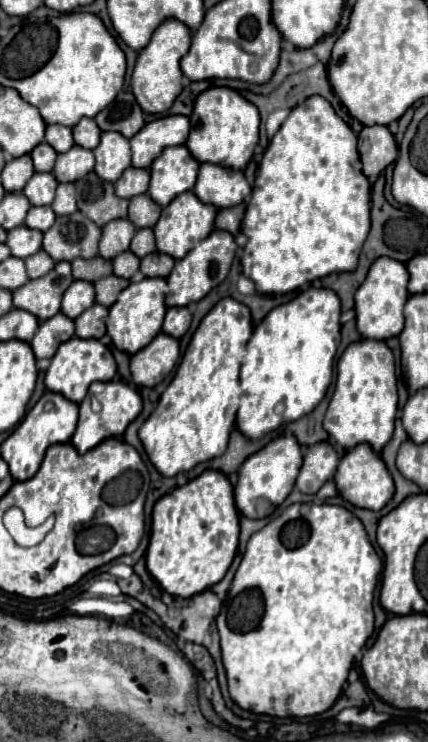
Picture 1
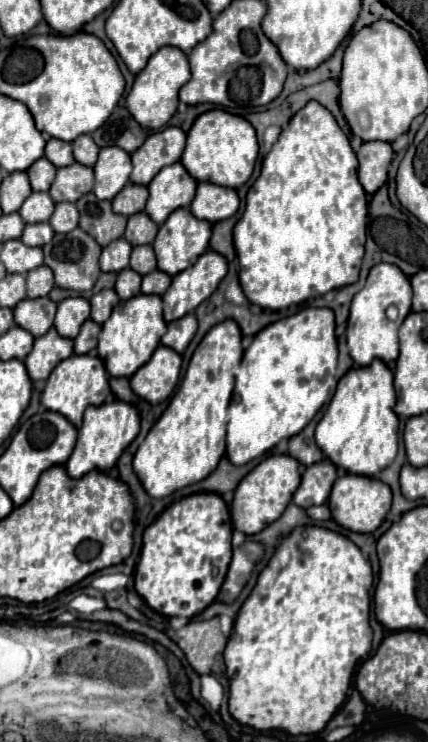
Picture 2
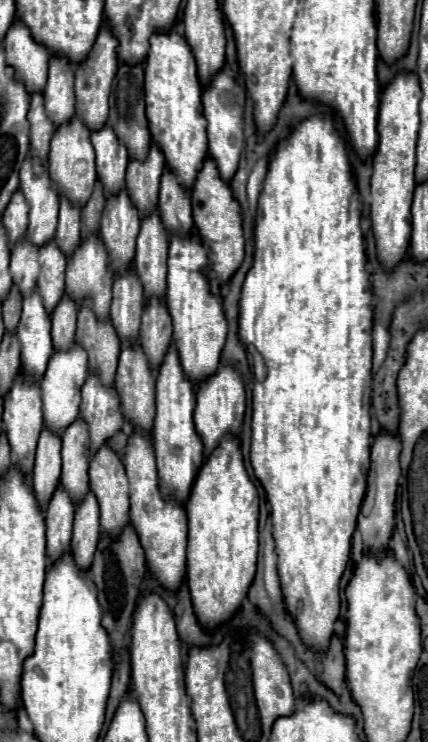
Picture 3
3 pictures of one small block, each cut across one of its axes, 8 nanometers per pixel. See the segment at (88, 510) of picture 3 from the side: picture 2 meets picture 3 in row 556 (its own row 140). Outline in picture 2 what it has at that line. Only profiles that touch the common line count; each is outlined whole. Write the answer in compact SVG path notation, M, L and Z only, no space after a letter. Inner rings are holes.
M80 136L72 142L74 146L74 158L76 162L80 162L82 166L94 166L100 148L94 144L94 140L90 136Z

